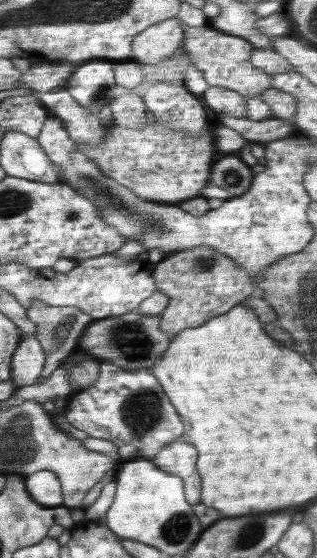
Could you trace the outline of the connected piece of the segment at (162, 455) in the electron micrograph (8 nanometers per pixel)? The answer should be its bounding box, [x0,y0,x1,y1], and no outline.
[153,438,201,505]

